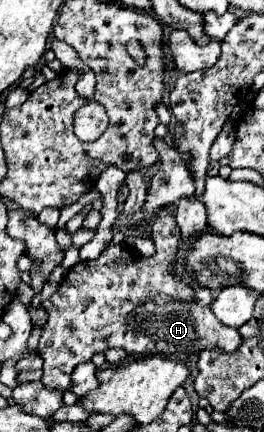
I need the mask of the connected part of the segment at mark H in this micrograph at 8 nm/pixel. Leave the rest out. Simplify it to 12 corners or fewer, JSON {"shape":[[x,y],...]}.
{"shape":[[162,214],[72,266],[42,302],[46,388],[108,348],[132,358],[216,348],[240,332],[176,274]]}

